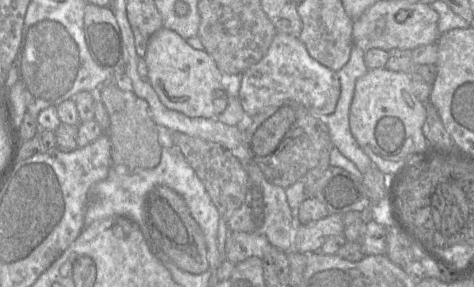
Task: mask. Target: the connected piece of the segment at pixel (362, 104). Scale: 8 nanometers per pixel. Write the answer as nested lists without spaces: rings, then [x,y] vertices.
[[[384,68],[369,69],[355,84],[354,95],[349,110],[349,125],[358,145],[370,158],[373,165],[390,179],[404,174],[412,168],[419,158],[427,156],[434,150],[422,132],[426,119],[425,104],[414,94],[410,75],[404,72]]]

